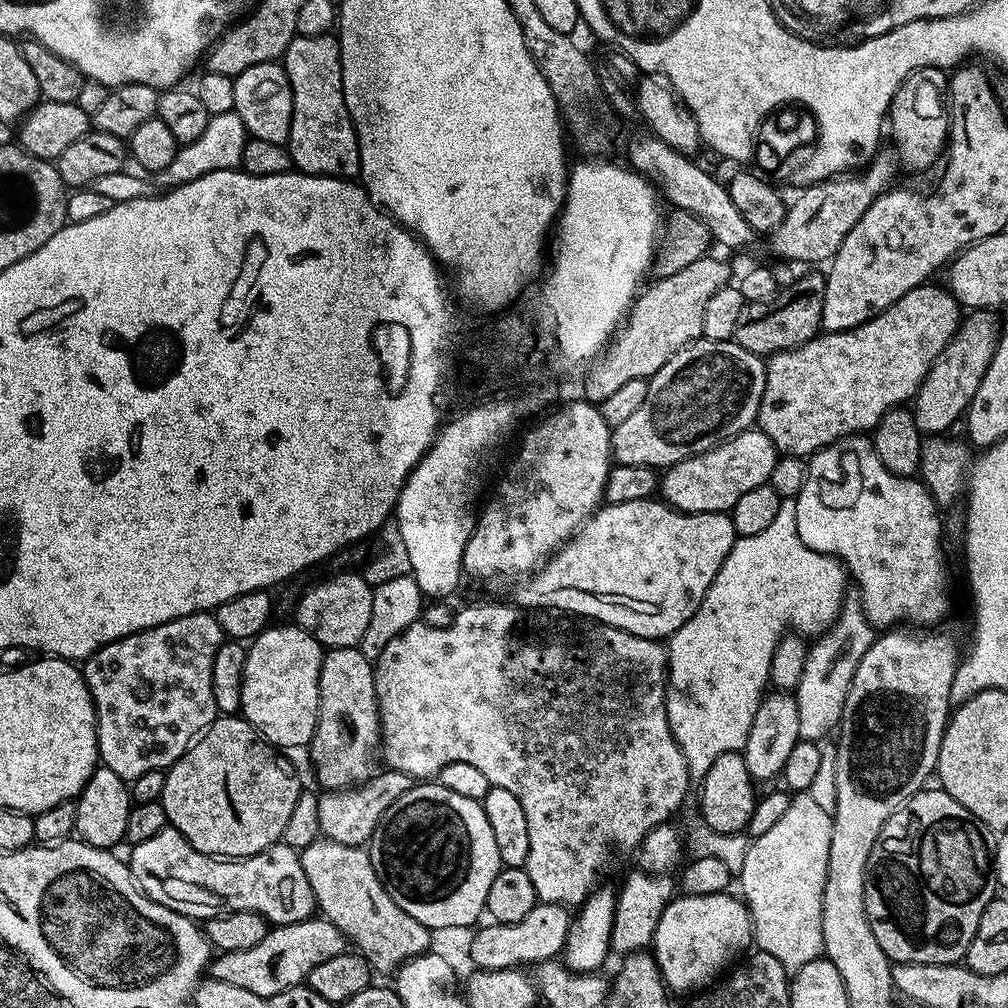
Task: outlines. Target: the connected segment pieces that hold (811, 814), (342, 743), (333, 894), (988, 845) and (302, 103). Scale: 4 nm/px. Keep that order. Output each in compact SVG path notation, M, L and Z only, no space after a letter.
M797 793L778 822L766 832L755 837L748 846L746 859L738 874L742 898L751 914L752 935L755 947L777 958L790 976L796 974L807 962L823 955L822 902L825 896L826 873L829 870L830 838L833 815L812 796Z
M359 647L327 649L320 667L320 709L310 745L312 764L316 767L316 780L321 784L321 789L351 788L371 780L378 772L376 760L378 764L381 748L380 707L376 704L373 661L366 659Z
M321 838L302 849L300 861L302 870L306 872L306 878L310 882L310 890L316 899L319 915L329 920L338 930L342 930L344 937L351 943L353 940L357 944L353 945L358 949L360 955L377 973L395 973L396 969L405 964L407 960L413 960L414 957L422 956L429 951L431 944L428 943L431 942L433 933L426 926L422 926L418 918L410 918L410 914L406 914L406 910L402 910L402 906L398 906L394 898L386 894L368 853L363 847L346 846Z
M928 786L914 793L884 823L868 855L868 865L864 875L864 901L870 930L874 930L874 938L878 938L878 946L882 946L882 950L889 960L898 964L954 964L967 957L968 947L974 938L974 930L978 930L978 922L982 918L982 910L986 910L986 906L998 892L997 880L993 872L993 847L994 833L992 829L973 818L970 810L966 810L966 806L962 806L962 802L954 802L954 798L950 798L950 794L939 786Z
M335 35L296 36L282 57L284 72L290 78L294 110L290 122L290 134L286 145L292 163L299 171L310 176L339 176L356 178L360 175L360 147L356 141L356 125L353 124L342 90L342 62L340 42Z

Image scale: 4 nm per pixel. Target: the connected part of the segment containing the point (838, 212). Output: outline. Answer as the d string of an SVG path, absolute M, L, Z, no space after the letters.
M877 151L867 165L855 174L834 176L830 180L821 180L819 184L807 185L793 204L791 201L782 222L767 237L773 252L784 260L801 260L804 264L823 265L831 261L846 234L854 230L854 222L858 222L858 218L870 210L876 197L893 187L898 157L895 151L884 151Z

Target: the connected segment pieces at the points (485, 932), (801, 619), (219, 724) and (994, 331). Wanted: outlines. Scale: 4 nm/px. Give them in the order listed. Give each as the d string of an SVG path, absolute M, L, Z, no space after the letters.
M538 902L534 910L530 910L526 918L522 918L522 922L513 924L488 922L485 928L477 927L471 933L473 936L468 944L468 956L476 963L473 965L477 969L485 968L486 970L528 966L524 964L535 966L544 960L555 960L563 953L571 925L572 916L565 905Z
M781 499L778 506L778 515L774 517L774 522L770 522L770 526L766 526L766 530L761 530L761 532L753 536L741 536L736 539L730 554L726 554L726 558L722 562L714 582L710 582L710 590L706 590L706 594L702 598L696 613L675 634L667 637L666 640L668 650L668 682L666 685L668 701L666 702L666 714L670 722L670 730L686 758L689 777L703 778L706 770L710 770L710 766L714 766L714 761L722 758L722 754L743 750L746 746L746 738L750 734L750 726L754 722L754 714L758 710L760 701L764 699L766 689L770 684L768 678L770 658L774 658L774 650L778 646L778 642L789 630L805 638L815 638L827 632L828 627L836 621L836 616L840 613L840 607L846 595L844 580L846 581L846 569L835 556L827 556L818 550L810 550L810 546L806 546L806 542L802 542L802 538L798 534L795 499Z
M217 715L215 722L210 725L210 727L204 729L199 739L185 750L182 754L182 758L175 760L172 767L164 772L164 789L162 790L159 801L164 805L164 809L168 815L169 825L178 829L178 831L188 839L190 846L194 850L198 850L207 856L239 858L242 856L253 856L259 852L267 852L271 844L281 843L284 831L286 830L286 822L290 819L290 813L294 811L294 802L298 802L302 791L300 776L296 773L295 766L284 756L287 755L285 755L281 749L269 744L268 741L244 719L243 715Z
M972 310L961 319L960 329L952 335L952 341L934 358L922 386L914 397L914 415L918 428L924 434L944 434L956 419L967 413L974 394L978 394L978 385L982 383L982 374L994 358L998 339L998 323L991 311Z

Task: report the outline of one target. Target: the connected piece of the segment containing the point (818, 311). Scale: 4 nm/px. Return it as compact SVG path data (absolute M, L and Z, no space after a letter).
M804 276L793 288L779 293L766 304L745 303L738 318L735 341L755 356L767 358L775 352L790 350L810 342L821 331L822 306L824 305L824 276Z

